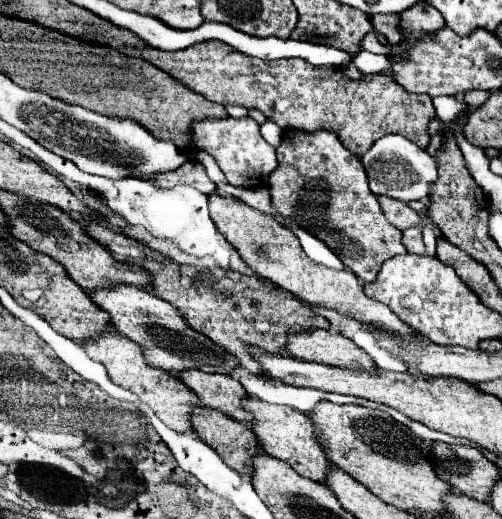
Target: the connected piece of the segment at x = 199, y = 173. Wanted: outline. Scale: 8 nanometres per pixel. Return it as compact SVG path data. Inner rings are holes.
M186 161L180 169L170 171L170 173L158 173L150 181L160 185L160 187L190 185L190 187L198 189L200 193L206 193L206 195L212 195L214 189L216 189L216 185L208 179L204 167L198 161Z

